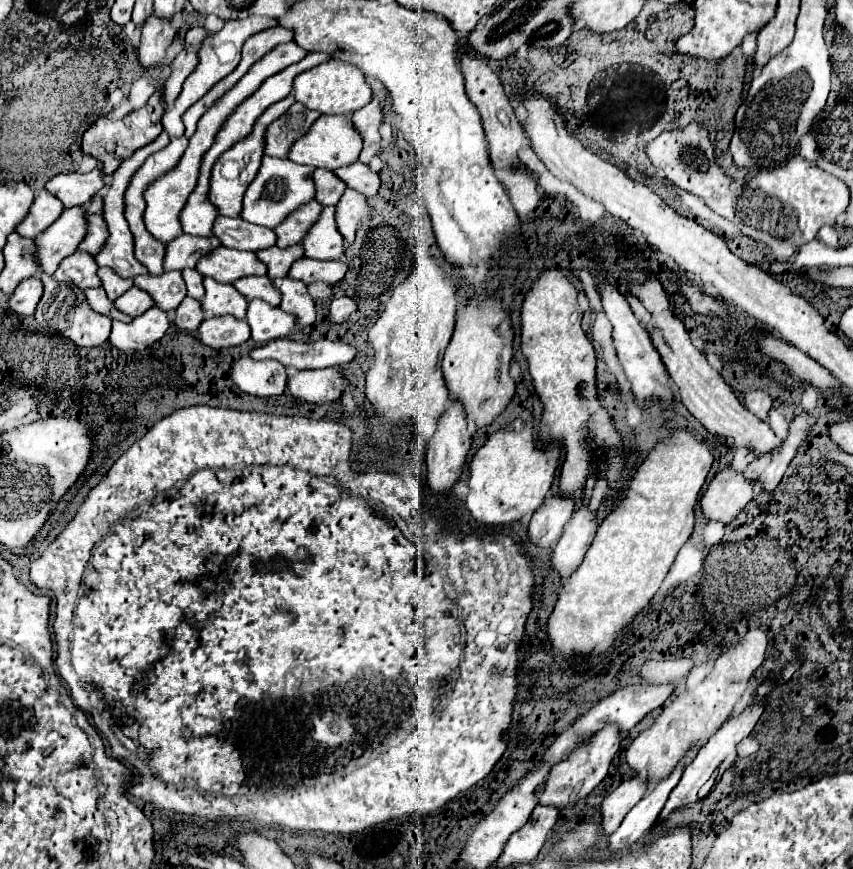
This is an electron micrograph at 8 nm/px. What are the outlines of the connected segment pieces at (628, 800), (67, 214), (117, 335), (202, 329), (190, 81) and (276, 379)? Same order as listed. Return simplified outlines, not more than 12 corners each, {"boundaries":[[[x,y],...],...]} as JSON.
{"boundaries":[[[640,776],[622,782],[602,804],[602,826],[612,834],[648,792]],[[84,208],[64,210],[34,238],[40,272],[52,276],[78,250],[88,226]],[[152,306],[130,324],[112,322],[110,344],[144,350],[168,330],[168,314]],[[234,316],[200,322],[202,344],[222,350],[246,342],[250,326]],[[266,16],[226,20],[204,38],[196,70],[164,112],[170,138],[182,114],[234,72],[244,40],[276,26]],[[248,354],[230,368],[234,384],[254,396],[286,390],[286,368]]]}

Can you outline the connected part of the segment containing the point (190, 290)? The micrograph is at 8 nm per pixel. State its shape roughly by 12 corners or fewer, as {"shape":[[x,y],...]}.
{"shape":[[184,268],[186,294],[200,300],[204,296],[202,276],[194,268]]}

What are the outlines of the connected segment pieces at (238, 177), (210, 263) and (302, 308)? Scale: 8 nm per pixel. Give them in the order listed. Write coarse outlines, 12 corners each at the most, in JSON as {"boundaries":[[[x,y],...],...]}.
{"boundaries":[[[294,96],[268,106],[254,130],[212,166],[208,200],[220,216],[242,212],[242,196],[264,156],[264,132]],[[218,246],[196,262],[202,276],[232,284],[264,276],[254,252]],[[276,278],[282,292],[280,308],[296,316],[296,326],[316,320],[314,300],[306,284],[292,278]]]}

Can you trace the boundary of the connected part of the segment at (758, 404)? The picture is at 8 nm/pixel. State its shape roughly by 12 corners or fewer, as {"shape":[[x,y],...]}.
{"shape":[[766,390],[746,394],[744,406],[766,420],[772,398]]}

